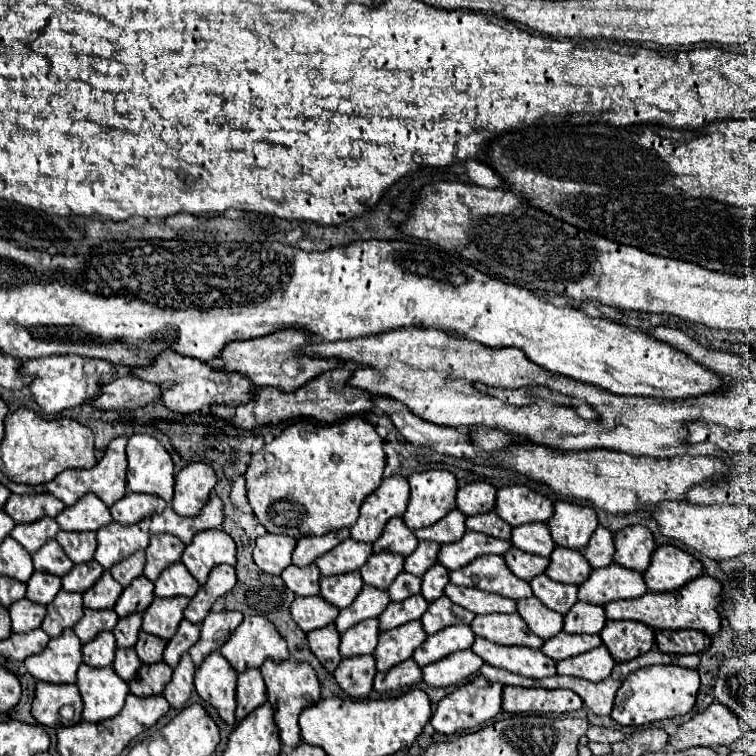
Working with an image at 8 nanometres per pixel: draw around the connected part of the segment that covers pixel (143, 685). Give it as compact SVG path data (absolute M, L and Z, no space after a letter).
M163 660L157 664L141 664L133 680L129 682L129 690L135 696L155 696L161 694L165 684L171 680L171 668Z

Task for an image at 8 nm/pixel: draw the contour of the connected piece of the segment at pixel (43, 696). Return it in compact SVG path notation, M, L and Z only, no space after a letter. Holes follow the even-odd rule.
M37 682L35 700L33 700L33 718L43 726L71 726L75 720L81 720L83 702L75 684L51 684ZM63 706L73 706L73 720L65 720L59 710Z

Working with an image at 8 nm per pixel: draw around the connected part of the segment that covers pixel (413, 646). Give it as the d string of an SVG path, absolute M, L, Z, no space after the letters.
M421 620L407 622L393 630L385 630L379 636L379 644L375 648L377 670L385 672L391 666L411 658L411 654L425 642L427 634L423 630Z

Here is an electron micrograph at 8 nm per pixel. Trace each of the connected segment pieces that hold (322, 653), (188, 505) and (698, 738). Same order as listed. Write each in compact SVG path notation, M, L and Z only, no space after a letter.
M327 624L325 628L317 628L313 632L307 634L309 638L309 646L313 650L313 654L319 658L319 662L323 664L323 668L327 672L335 672L337 664L341 662L341 654L339 654L339 632L335 628L335 624Z
M203 462L187 464L183 470L177 472L175 492L171 506L181 516L195 516L201 512L205 502L211 496L217 478L211 466Z
M713 702L707 710L695 714L681 724L669 738L675 750L687 750L693 746L721 746L741 738L741 722L737 714L725 708L721 702Z

